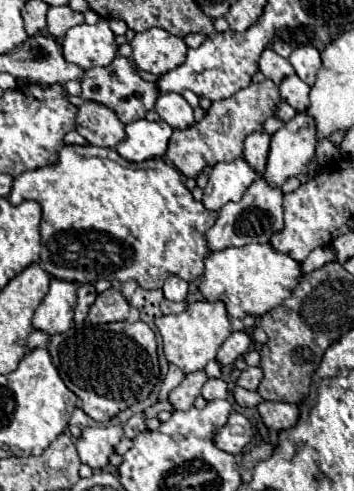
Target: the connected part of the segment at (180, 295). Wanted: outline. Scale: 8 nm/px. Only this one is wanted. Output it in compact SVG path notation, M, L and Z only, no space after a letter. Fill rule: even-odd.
M169 277L163 285L163 293L165 293L165 299L169 299L169 301L185 301L187 281L183 281L179 277Z

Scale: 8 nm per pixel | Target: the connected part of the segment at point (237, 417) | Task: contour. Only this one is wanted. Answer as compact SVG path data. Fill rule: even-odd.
M233 411L229 421L223 425L223 429L217 433L215 443L219 449L237 455L243 453L243 449L249 445L249 441L253 439L253 431L251 431L251 423L245 415Z

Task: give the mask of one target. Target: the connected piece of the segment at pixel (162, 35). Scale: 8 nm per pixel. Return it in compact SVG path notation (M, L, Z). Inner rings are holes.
M157 27L137 33L131 41L131 49L137 67L157 77L181 65L187 53L187 45L181 37L173 37Z

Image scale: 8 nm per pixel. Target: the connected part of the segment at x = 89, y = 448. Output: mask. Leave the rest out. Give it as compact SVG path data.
M121 425L83 429L81 437L77 439L77 453L81 463L89 465L91 469L107 467L109 455L113 453L113 447L121 441L121 437Z

